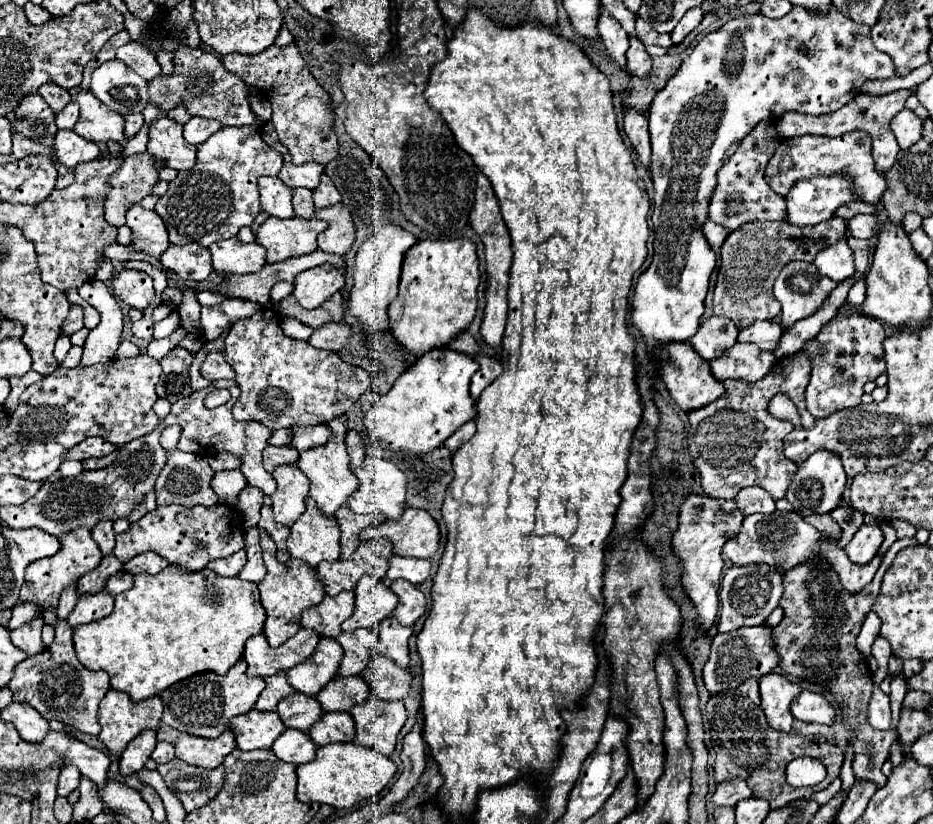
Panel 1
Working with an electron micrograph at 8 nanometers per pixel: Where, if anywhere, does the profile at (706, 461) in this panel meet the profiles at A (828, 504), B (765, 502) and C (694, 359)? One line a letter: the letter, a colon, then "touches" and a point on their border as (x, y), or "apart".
A: touches (792, 481)
B: touches (759, 487)
C: touches (712, 401)

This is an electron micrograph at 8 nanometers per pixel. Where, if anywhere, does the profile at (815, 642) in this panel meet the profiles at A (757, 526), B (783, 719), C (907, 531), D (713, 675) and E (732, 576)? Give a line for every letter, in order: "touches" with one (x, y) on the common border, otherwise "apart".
A: touches (837, 574)
B: touches (788, 677)
C: touches (905, 537)
D: touches (774, 647)
E: touches (782, 588)

